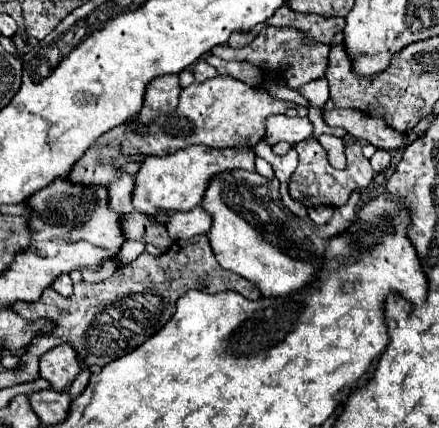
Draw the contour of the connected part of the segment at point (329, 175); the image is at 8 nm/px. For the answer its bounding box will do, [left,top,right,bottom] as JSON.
[289,137,375,207]

